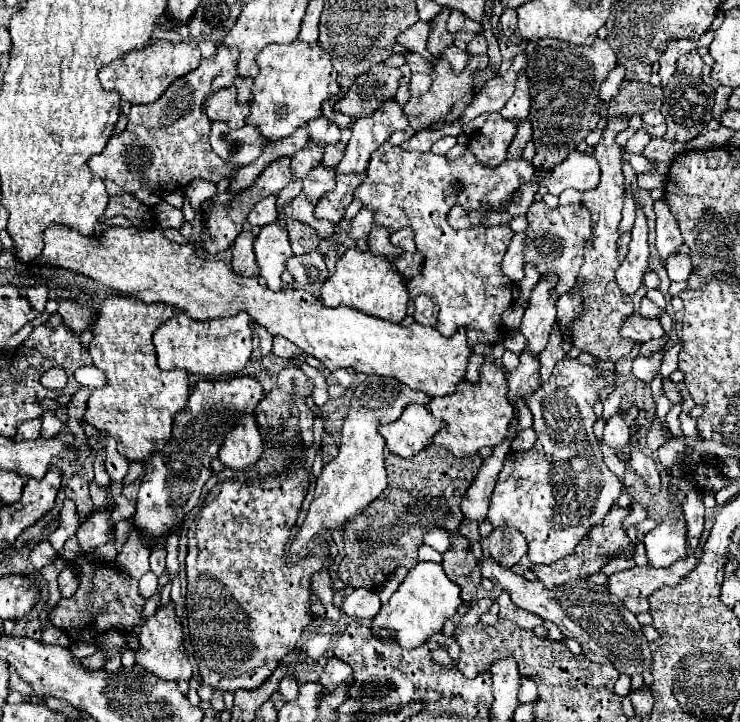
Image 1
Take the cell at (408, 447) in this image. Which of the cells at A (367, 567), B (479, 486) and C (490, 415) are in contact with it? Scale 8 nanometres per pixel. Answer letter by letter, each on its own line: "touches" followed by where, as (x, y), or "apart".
A: touches (410, 457)
B: apart
C: touches (439, 419)

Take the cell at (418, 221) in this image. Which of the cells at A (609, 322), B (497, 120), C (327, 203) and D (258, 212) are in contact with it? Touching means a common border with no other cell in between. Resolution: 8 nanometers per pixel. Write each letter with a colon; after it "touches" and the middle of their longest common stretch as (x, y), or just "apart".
A: touches (600, 175)
B: touches (481, 162)
C: touches (359, 184)
D: apart

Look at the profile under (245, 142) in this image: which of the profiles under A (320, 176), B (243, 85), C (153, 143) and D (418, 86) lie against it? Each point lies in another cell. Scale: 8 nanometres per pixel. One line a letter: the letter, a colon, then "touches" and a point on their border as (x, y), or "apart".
A: apart
B: apart
C: touches (214, 151)
D: apart

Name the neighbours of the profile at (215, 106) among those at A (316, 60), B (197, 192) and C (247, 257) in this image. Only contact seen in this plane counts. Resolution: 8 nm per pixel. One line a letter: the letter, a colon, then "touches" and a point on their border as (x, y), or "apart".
A: touches (248, 113)
B: apart
C: apart

